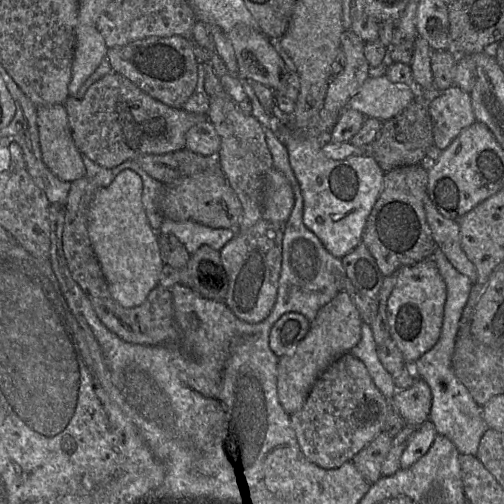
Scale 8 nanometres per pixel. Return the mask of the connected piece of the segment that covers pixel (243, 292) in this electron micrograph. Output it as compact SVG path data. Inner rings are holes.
M261 219L235 236L221 250L221 261L229 287L224 303L239 319L259 323L270 314L276 302L282 260L282 225Z

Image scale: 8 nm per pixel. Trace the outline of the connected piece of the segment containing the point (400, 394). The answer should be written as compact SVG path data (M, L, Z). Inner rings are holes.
M416 379L406 389L397 389L390 400L405 424L418 426L427 421L429 390L426 384Z

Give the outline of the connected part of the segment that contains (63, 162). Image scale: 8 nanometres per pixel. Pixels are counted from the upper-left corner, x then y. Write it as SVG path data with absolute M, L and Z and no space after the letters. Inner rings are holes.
M64 105L39 106L36 112L44 164L66 182L86 176L82 154L73 141Z

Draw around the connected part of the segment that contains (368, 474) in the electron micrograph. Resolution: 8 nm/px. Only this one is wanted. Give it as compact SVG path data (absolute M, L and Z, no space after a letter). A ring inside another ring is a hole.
M380 432L375 438L352 458L352 462L363 478L371 485L378 481L381 464L388 445L388 438Z

